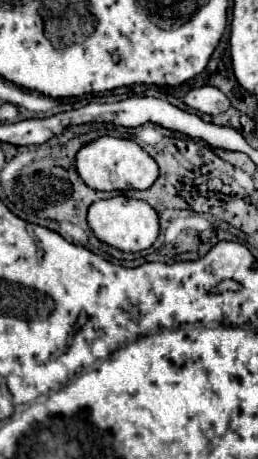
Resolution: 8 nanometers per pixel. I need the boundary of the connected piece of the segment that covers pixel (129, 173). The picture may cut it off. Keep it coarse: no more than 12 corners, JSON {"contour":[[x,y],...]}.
{"contour":[[103,136],[77,152],[95,190],[147,190],[157,162],[133,140]]}

